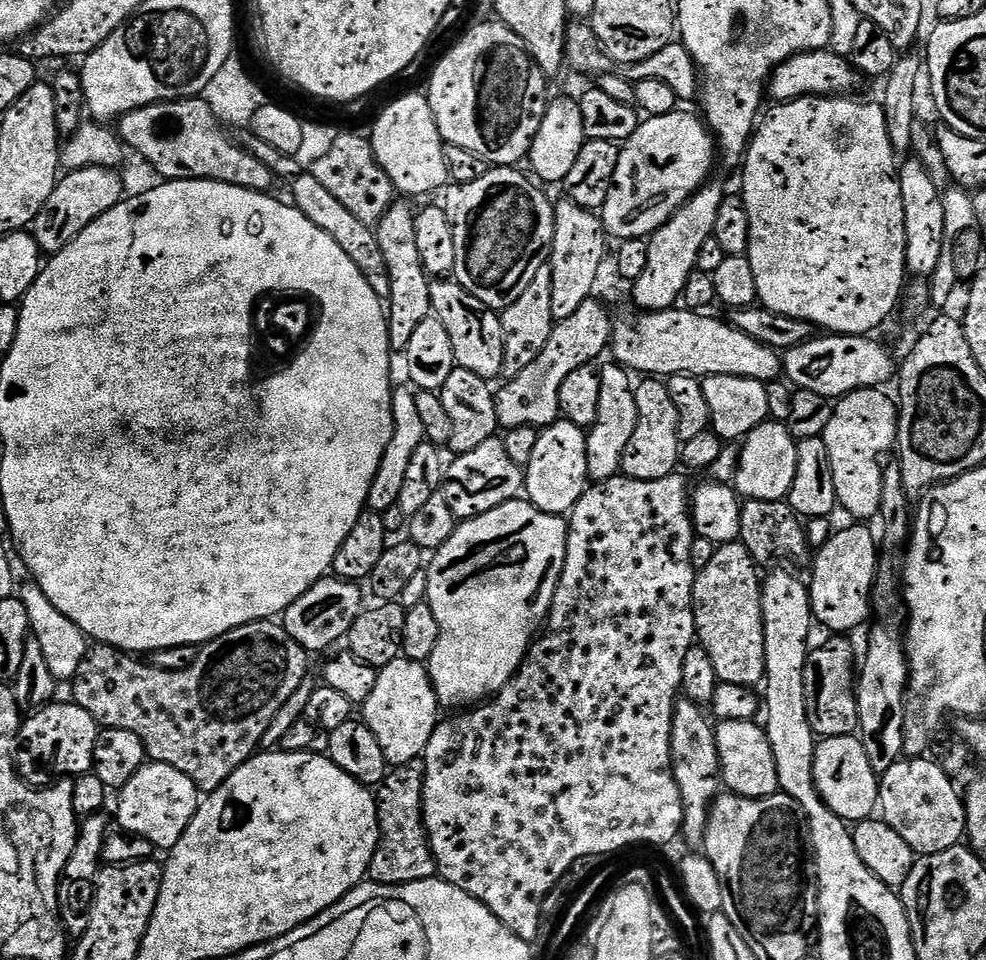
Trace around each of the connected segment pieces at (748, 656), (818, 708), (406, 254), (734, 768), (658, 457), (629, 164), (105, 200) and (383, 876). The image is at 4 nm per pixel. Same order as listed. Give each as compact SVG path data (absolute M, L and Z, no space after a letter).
M739 542L721 544L717 547L714 558L710 558L707 566L702 566L696 574L694 590L692 591L692 609L696 623L696 639L699 647L710 654L710 662L714 662L714 670L722 684L741 684L755 689L763 685L764 663L766 650L764 649L764 619L762 618L762 576L758 571L756 559L746 550L746 546Z
M836 634L825 642L821 648L813 647L808 654L804 685L806 686L806 710L810 718L810 726L817 737L838 738L851 736L859 729L860 711L856 701L856 685L854 683L854 664L852 668L851 639Z
M393 202L375 226L378 247L382 250L386 270L390 270L390 298L386 302L388 317L388 341L393 353L407 353L410 337L418 325L432 316L432 299L430 286L432 280L428 271L422 266L418 255L418 237L414 234L416 212L400 202Z
M722 720L715 725L723 787L733 796L745 796L751 800L774 796L780 791L774 750L770 750L767 731L758 725L756 720Z
M644 378L635 385L636 405L638 406L638 426L634 426L634 434L626 445L626 454L622 454L621 473L629 476L631 480L657 480L673 475L680 464L680 445L682 443L678 434L678 410L670 399L670 390L667 383L660 378Z
M677 110L671 112L670 114L662 114L661 116L650 116L647 117L635 130L629 140L623 141L622 147L620 149L620 157L618 158L618 166L614 170L614 178L612 179L612 189L610 194L606 198L604 207L602 209L602 219L604 221L605 233L613 241L619 242L622 240L642 240L652 235L652 233L657 232L659 228L671 218L677 208L681 208L687 200L692 199L693 192L700 191L705 184L709 183L710 177L708 176L712 172L712 163L715 162L716 156L718 160L718 145L705 121L701 119L699 115L691 116L688 112L683 112L683 110Z
M115 167L73 168L57 179L54 194L46 198L46 206L42 206L34 225L34 235L41 253L61 252L71 240L82 234L82 230L86 230L86 226L90 226L90 222L102 218L106 210L120 204L125 195L124 180L116 171Z
M423 759L395 765L375 789L376 809L380 823L380 841L368 867L367 879L374 884L409 884L433 879L437 875L432 847L428 844L428 831L424 828L424 779L426 770Z

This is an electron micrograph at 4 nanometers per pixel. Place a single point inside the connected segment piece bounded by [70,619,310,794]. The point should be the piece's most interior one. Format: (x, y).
(206, 720)

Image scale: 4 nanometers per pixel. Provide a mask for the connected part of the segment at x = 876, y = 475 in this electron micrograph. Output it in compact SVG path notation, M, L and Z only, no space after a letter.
M863 388L835 401L830 426L822 439L830 450L830 470L834 470L836 503L852 515L856 522L868 522L879 517L882 502L882 482L885 465L880 462L884 452L896 448L898 404L880 388Z

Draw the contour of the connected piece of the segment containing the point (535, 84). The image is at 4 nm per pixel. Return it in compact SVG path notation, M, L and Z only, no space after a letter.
M489 22L473 23L472 29L441 58L428 80L428 105L434 114L434 122L445 144L462 146L478 154L492 166L516 166L529 155L542 118L550 101L549 81L533 61L528 48L504 24Z

